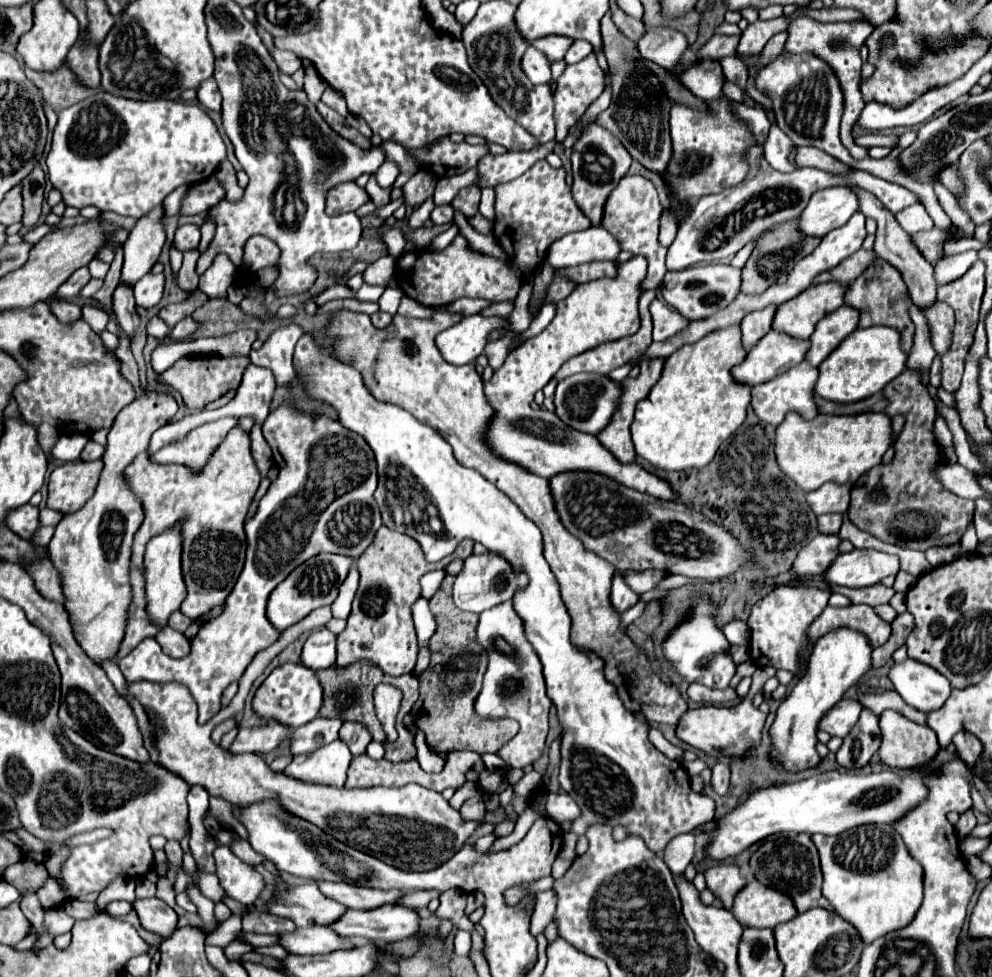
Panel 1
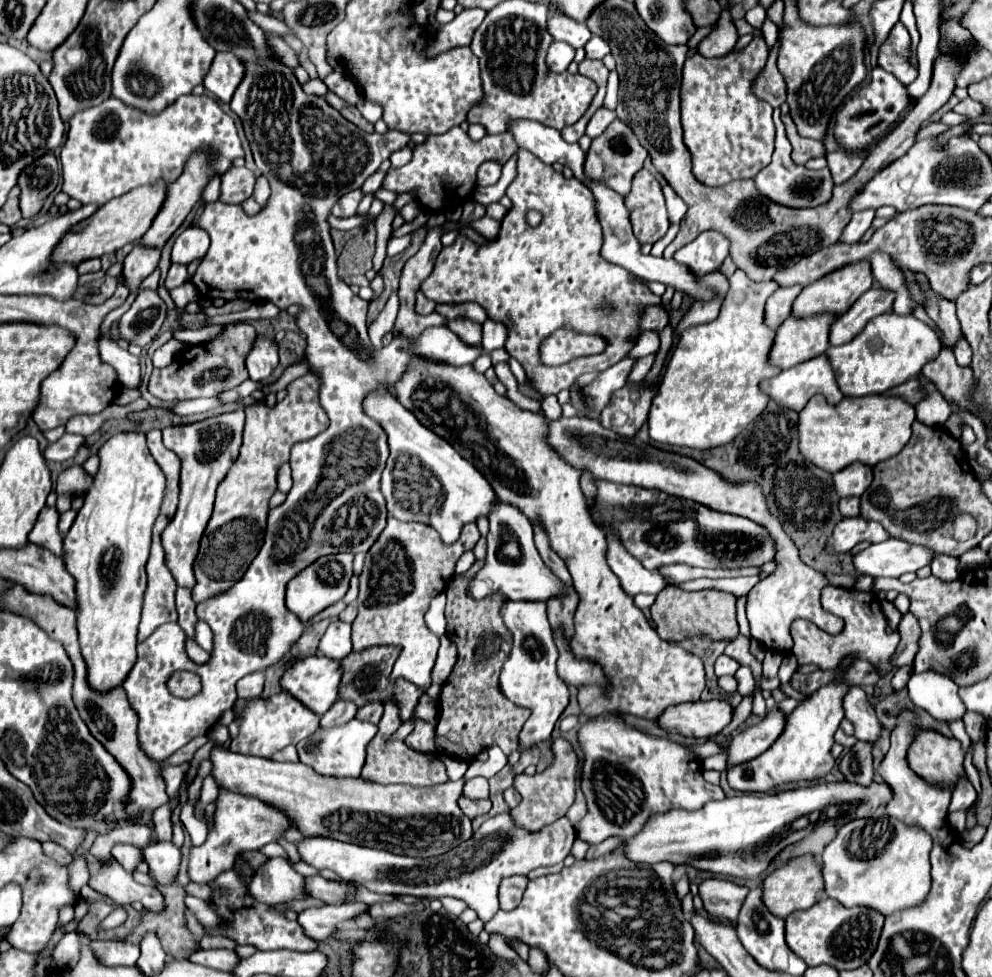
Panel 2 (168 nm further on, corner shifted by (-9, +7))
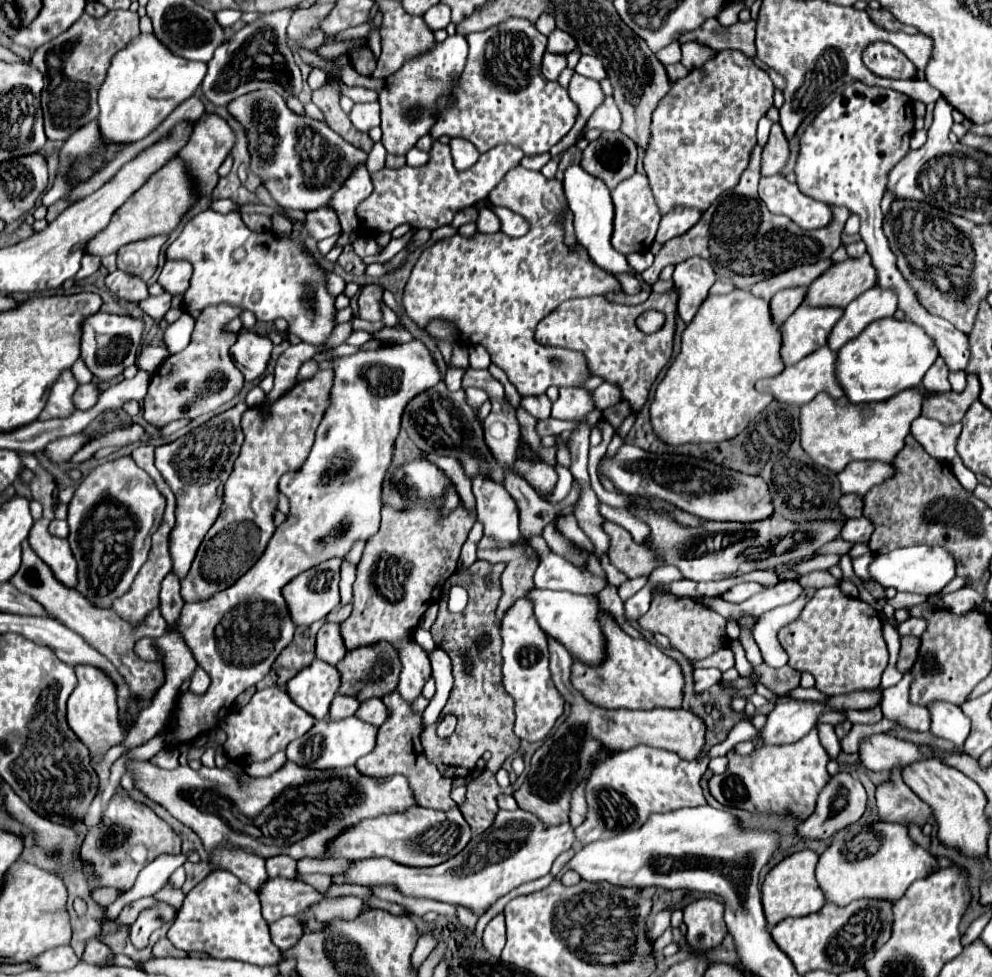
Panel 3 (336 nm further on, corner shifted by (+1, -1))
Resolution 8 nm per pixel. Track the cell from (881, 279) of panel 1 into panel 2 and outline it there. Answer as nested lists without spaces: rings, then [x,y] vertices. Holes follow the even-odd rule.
[[[942,343],[938,357],[928,361],[922,373],[926,377],[932,377],[932,381],[940,385],[940,393],[944,393],[944,399],[952,399],[960,407],[972,411],[972,405],[964,401],[964,397],[968,397],[968,385],[972,385],[972,369],[960,367],[956,363],[952,349],[948,349],[948,345]]]

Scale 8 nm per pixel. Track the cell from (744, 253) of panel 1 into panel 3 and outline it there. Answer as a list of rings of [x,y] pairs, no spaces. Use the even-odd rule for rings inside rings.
[[[734,289],[728,295],[708,295],[682,333],[680,355],[670,365],[666,377],[656,389],[654,403],[650,405],[656,435],[670,445],[720,443],[740,435],[748,423],[774,399],[772,395],[756,393],[754,383],[762,377],[774,377],[786,367],[780,357],[780,347],[782,325],[772,319],[768,301],[756,299],[744,289]]]

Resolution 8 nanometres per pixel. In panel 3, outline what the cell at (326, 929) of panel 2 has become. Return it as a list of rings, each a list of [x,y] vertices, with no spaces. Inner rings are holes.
[[[282,917],[270,923],[270,937],[278,949],[286,951],[296,945],[298,935],[302,935],[302,919],[300,917]]]

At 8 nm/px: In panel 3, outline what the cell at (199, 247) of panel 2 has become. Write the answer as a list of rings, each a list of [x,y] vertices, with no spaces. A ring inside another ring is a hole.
[[[166,261],[166,265],[160,271],[158,283],[162,285],[162,289],[166,293],[176,297],[176,295],[182,295],[188,289],[190,275],[192,275],[190,263],[186,263],[186,261]]]

